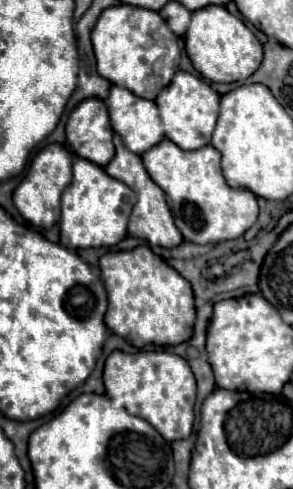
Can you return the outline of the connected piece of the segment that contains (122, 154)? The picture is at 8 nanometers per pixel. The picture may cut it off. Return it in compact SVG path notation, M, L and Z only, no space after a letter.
M114 135L114 147L116 147L116 155L104 167L104 171L110 177L114 177L114 179L118 179L122 183L128 183L128 187L136 193L136 205L134 205L130 221L128 221L128 235L146 239L150 245L160 245L160 247L168 247L168 249L180 245L182 243L182 235L180 235L180 231L174 225L174 217L172 217L170 207L168 207L168 203L164 199L164 191L148 177L140 155L132 153L130 149L126 149L126 145L122 143L122 139L118 135Z

